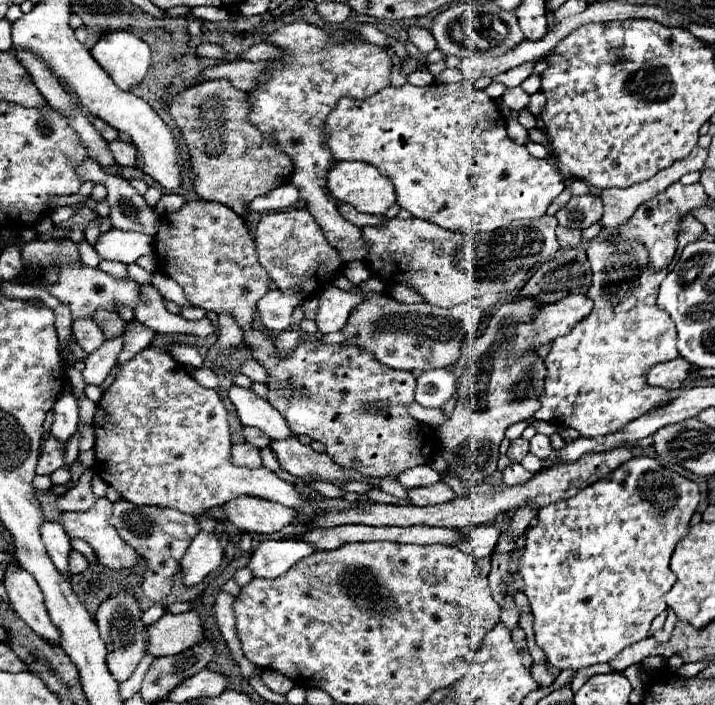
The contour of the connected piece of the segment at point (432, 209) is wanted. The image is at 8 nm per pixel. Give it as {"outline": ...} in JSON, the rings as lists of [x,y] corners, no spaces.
{"outline":[[[404,84],[398,88],[386,86],[380,92],[376,92],[374,96],[364,98],[364,100],[342,98],[338,102],[338,106],[332,110],[332,114],[328,116],[326,130],[328,130],[328,146],[330,146],[336,160],[360,160],[360,162],[368,162],[368,164],[376,166],[384,176],[388,176],[392,180],[392,184],[396,188],[396,202],[402,208],[406,208],[414,218],[430,220],[430,222],[434,222],[446,230],[454,230],[454,232],[474,232],[474,234],[490,232],[490,230],[498,230],[498,228],[502,228],[502,226],[506,226],[518,218],[544,216],[548,204],[566,188],[566,180],[554,164],[550,164],[548,160],[538,160],[538,158],[530,156],[526,146],[520,146],[508,138],[506,118],[500,114],[496,100],[492,100],[484,90],[474,90],[470,84],[430,84],[424,88]]]}

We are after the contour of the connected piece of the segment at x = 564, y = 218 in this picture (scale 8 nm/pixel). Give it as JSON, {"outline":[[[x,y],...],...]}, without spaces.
{"outline":[[[584,194],[572,196],[566,206],[556,212],[558,224],[566,228],[588,228],[596,224],[602,216],[602,202],[598,196]]]}

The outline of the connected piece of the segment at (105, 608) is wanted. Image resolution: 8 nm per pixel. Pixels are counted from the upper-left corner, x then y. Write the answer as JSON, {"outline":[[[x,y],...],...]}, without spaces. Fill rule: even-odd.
{"outline":[[[118,590],[116,594],[108,596],[96,612],[96,624],[100,630],[100,638],[104,640],[106,650],[108,650],[106,662],[108,662],[112,676],[118,682],[128,680],[132,672],[136,670],[138,662],[146,656],[148,634],[146,634],[146,626],[140,620],[142,620],[142,608],[140,608],[138,598],[130,590]]]}

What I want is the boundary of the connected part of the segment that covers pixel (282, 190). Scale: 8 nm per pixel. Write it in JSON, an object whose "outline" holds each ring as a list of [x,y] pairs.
{"outline":[[[282,184],[278,188],[274,188],[272,192],[254,198],[248,204],[250,212],[272,212],[272,210],[284,210],[294,206],[298,200],[298,190],[292,184]]]}

